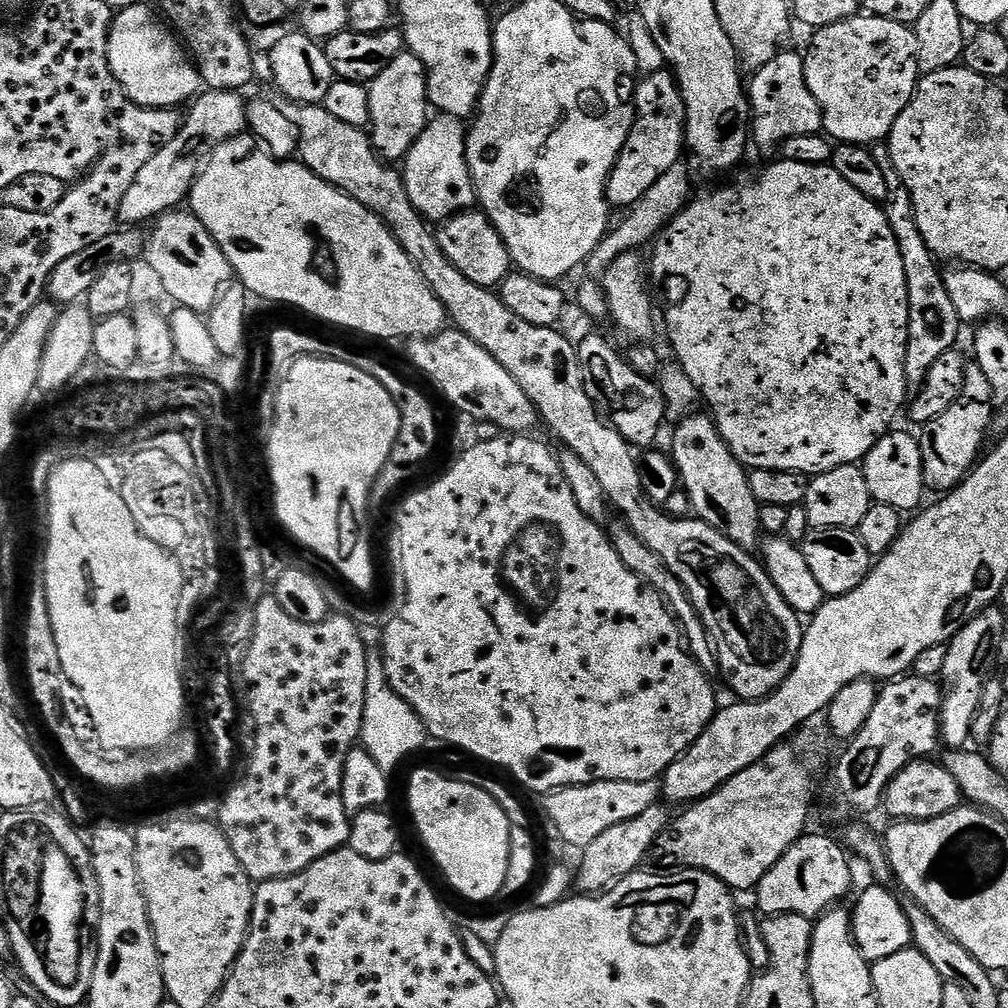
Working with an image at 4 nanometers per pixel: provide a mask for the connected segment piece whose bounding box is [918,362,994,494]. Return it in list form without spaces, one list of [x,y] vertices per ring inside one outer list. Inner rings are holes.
[[[975,362],[969,363],[964,389],[954,406],[950,406],[946,414],[938,414],[934,422],[923,425],[921,432],[924,433],[919,433],[918,436],[924,482],[931,491],[933,488],[936,494],[947,494],[968,477],[985,451],[984,439],[990,436],[993,415],[990,382],[986,382],[986,374],[982,374]]]

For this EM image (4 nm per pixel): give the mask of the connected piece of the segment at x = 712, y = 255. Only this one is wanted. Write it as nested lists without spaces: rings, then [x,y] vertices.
[[[776,158],[773,164],[768,164],[753,180],[748,180],[745,184],[732,184],[729,188],[716,188],[713,192],[704,192],[695,197],[688,207],[683,208],[668,225],[663,232],[656,237],[651,245],[652,251],[652,270],[650,269],[651,279],[668,280],[664,284],[664,296],[668,299],[668,309],[664,312],[664,320],[668,323],[668,340],[672,343],[672,348],[676,351],[678,364],[684,369],[691,382],[699,392],[699,399],[705,404],[708,403],[707,411],[713,420],[716,421],[716,429],[722,434],[726,446],[738,458],[738,462],[745,468],[761,468],[762,470],[782,470],[783,472],[801,472],[809,478],[821,476],[824,472],[834,470],[838,466],[847,464],[859,465],[864,457],[868,455],[870,449],[875,446],[881,438],[888,435],[893,427],[892,419],[896,415],[901,415],[902,409],[906,404],[906,397],[910,392],[908,375],[906,374],[906,346],[908,345],[908,291],[906,290],[906,269],[903,265],[902,253],[899,250],[898,240],[894,236],[894,231],[890,228],[890,222],[884,213],[883,207],[877,201],[866,198],[838,174],[838,170],[832,168],[831,163],[819,164],[818,166],[806,166],[806,162],[790,162],[783,158]]]

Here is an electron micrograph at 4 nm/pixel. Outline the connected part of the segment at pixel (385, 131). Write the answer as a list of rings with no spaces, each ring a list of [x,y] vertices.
[[[405,50],[390,62],[390,66],[386,66],[386,70],[382,70],[382,74],[372,79],[367,90],[370,94],[372,148],[385,162],[403,161],[430,119],[428,71],[412,51]]]

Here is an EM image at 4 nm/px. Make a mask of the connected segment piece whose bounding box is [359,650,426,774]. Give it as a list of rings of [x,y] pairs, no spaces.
[[[376,650],[369,651],[366,662],[366,702],[362,710],[359,743],[384,772],[392,774],[411,752],[416,752],[423,746],[424,737],[426,737],[424,723],[412,709],[410,702],[406,702],[406,698],[399,696],[390,686],[386,678],[383,655]]]

